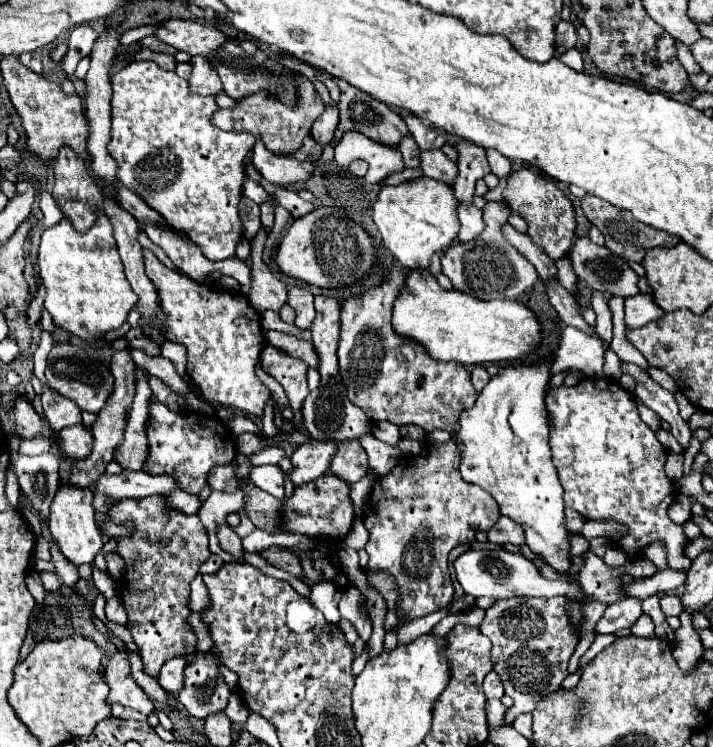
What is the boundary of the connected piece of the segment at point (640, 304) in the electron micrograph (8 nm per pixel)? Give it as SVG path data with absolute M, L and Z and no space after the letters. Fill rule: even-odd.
M634 295L628 297L626 303L626 325L628 327L642 327L648 321L656 321L664 315L664 311L654 303L654 297L650 295Z

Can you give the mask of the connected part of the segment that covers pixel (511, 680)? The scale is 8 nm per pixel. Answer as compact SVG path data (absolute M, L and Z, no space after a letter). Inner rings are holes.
M516 597L510 601L496 601L490 609L486 609L480 631L492 641L494 671L500 675L506 695L514 699L514 705L506 711L506 725L512 725L514 717L520 713L532 713L544 697L558 691L560 683L568 675L568 661L578 643L570 637L566 597Z

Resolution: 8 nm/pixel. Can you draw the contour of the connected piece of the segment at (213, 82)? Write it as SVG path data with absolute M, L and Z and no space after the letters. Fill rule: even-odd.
M194 57L190 63L192 63L192 77L188 79L188 83L190 83L190 89L194 89L194 93L198 95L224 93L220 77L206 57Z

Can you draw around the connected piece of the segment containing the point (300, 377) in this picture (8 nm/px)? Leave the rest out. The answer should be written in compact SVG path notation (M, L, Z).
M266 345L262 351L262 365L266 369L268 375L272 375L286 391L288 399L290 399L290 407L294 411L294 425L298 425L302 421L300 417L300 407L304 397L310 393L308 383L306 383L306 371L308 365L306 361L292 357L288 353L284 353L282 349L276 349L274 345Z

